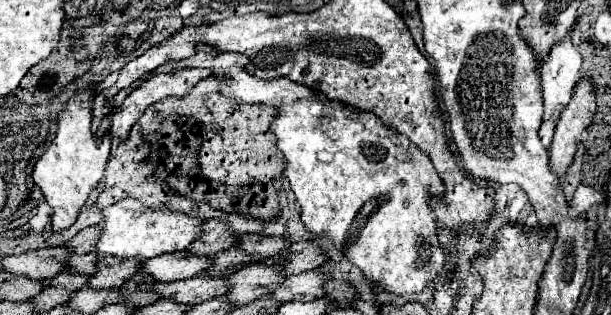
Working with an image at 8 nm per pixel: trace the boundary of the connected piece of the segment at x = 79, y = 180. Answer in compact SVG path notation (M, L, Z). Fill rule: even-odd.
M91 82L85 88L75 90L73 98L69 98L63 110L59 112L55 138L51 140L47 152L35 162L35 168L33 168L33 182L41 188L47 204L53 208L51 226L55 232L75 222L77 212L85 204L89 192L103 178L103 170L109 160L109 150L111 150L109 120L101 124L101 128L97 130L97 136L93 136L93 130L91 130L93 100L99 92L101 92L99 84L95 82Z

